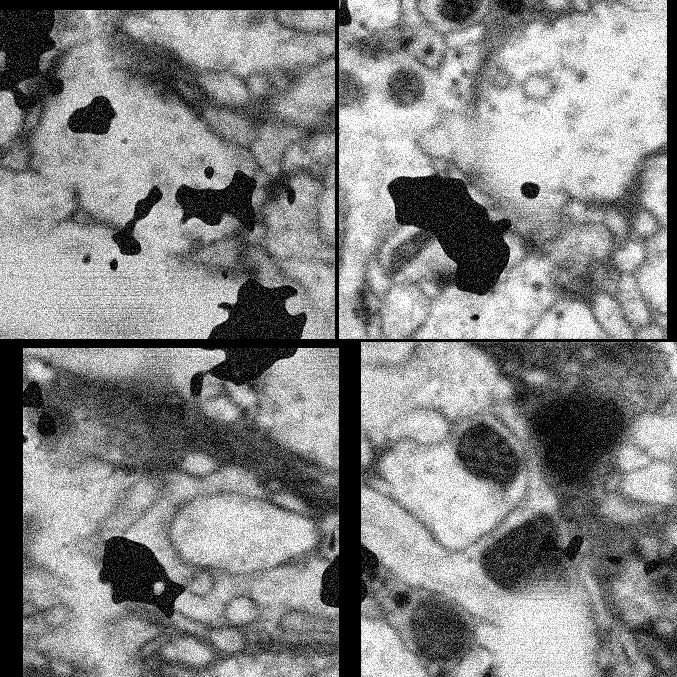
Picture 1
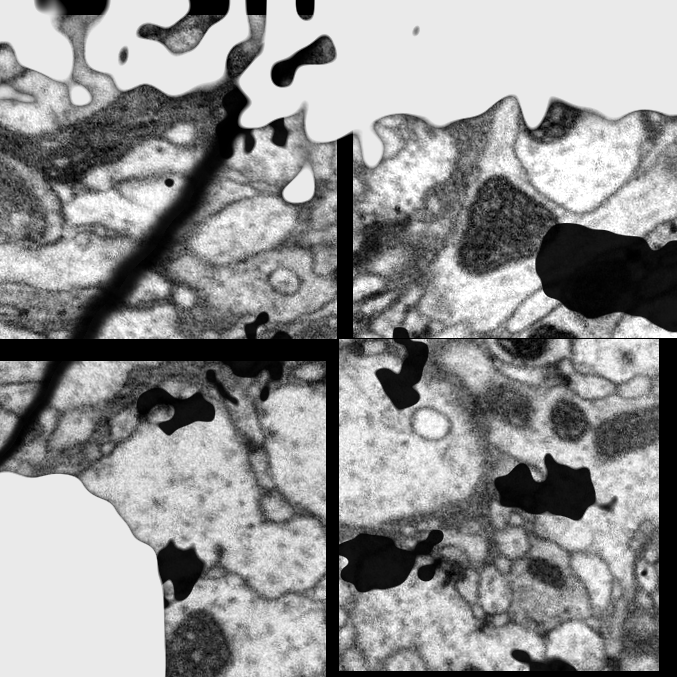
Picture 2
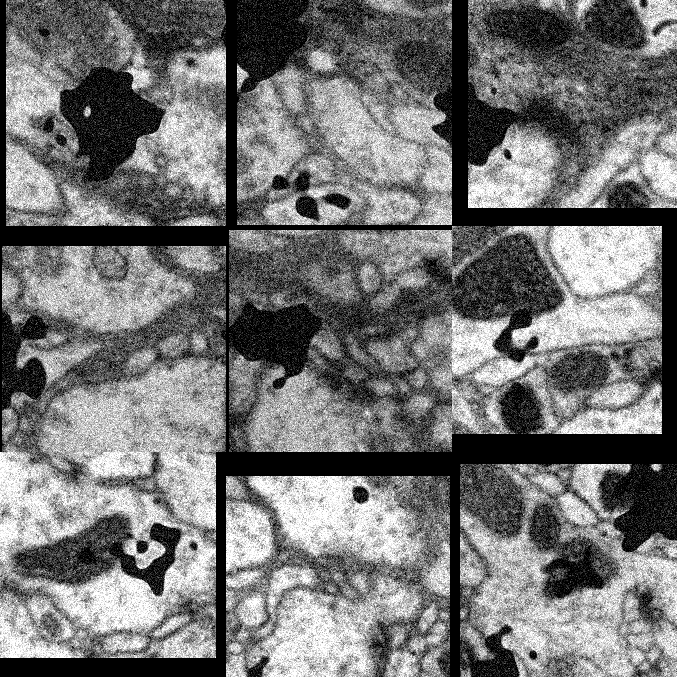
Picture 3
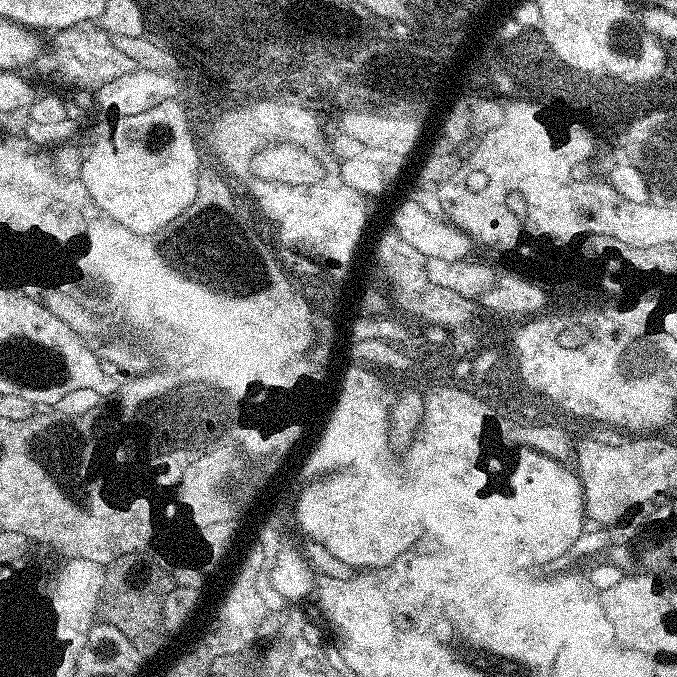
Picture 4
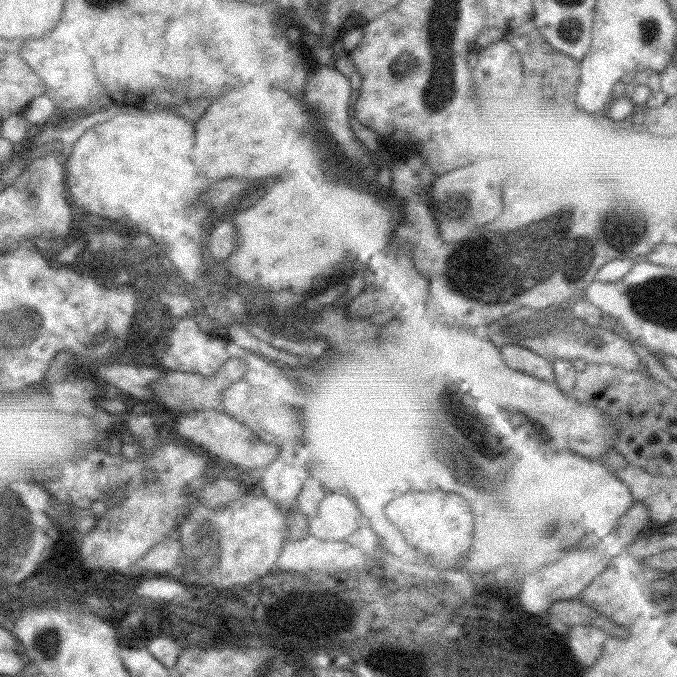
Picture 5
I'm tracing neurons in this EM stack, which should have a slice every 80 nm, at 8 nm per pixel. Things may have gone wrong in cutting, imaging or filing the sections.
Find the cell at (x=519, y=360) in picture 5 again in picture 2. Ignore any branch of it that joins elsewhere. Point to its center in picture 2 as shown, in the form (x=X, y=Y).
(x=543, y=303)

